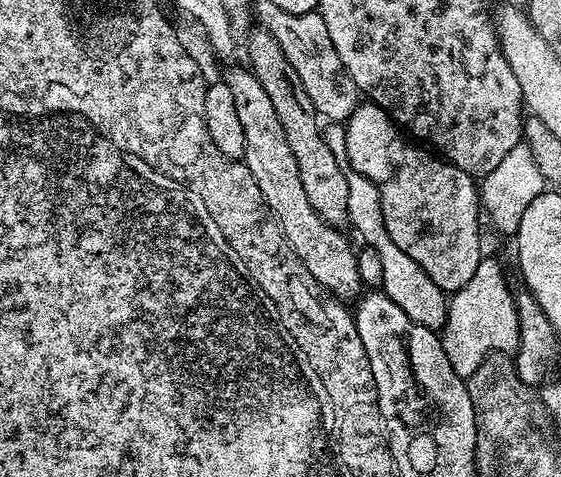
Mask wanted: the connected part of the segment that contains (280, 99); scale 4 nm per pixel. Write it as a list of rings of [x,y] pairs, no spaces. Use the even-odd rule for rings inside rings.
[[[254,29],[251,33],[250,40],[246,43],[246,55],[250,58],[248,66],[254,72],[256,81],[264,85],[264,90],[276,109],[276,117],[280,117],[280,125],[288,136],[288,145],[292,145],[296,169],[300,169],[300,181],[312,209],[316,209],[316,213],[320,213],[326,223],[339,229],[345,228],[348,223],[347,168],[340,161],[336,161],[332,149],[328,149],[322,136],[323,124],[320,122],[319,113],[312,105],[312,97],[304,93],[304,85],[300,85],[296,69],[292,69],[288,57],[284,57],[284,49],[276,45],[276,37],[261,29]]]

